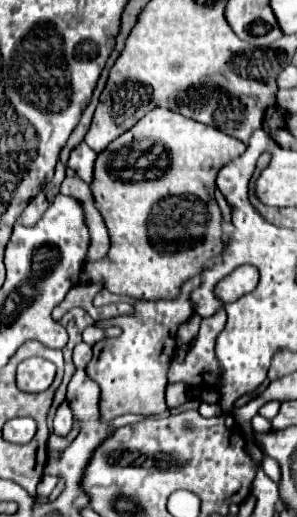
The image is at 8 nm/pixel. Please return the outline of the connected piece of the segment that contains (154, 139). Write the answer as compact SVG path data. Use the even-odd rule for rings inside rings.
M154 108L144 118L140 118L132 130L126 130L114 142L110 142L94 162L94 178L90 182L90 190L108 226L112 246L102 260L84 266L86 272L82 272L80 280L92 284L104 282L108 292L132 296L138 300L176 298L184 280L200 274L204 260L220 254L222 250L222 216L218 204L210 196L216 188L216 172L226 162L238 158L244 150L244 142L216 130L214 126L204 126L166 108Z

